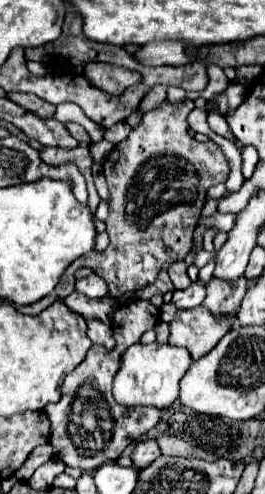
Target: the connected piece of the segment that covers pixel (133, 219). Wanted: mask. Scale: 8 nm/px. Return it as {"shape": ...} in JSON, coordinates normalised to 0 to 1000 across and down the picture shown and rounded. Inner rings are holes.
{"shape":[[[615,206],[592,223],[547,227],[525,255],[449,287],[389,328],[389,352],[411,377],[411,437],[396,445],[411,498],[389,510],[343,506],[245,547],[208,587],[117,619],[64,619],[94,636],[147,636],[208,607],[238,607],[283,587],[275,551],[306,538],[351,543],[358,555],[404,567],[411,599],[449,603],[577,575],[608,547],[691,526],[728,498],[728,466],[743,457],[781,385],[804,372],[849,368],[864,352],[857,320],[811,287],[743,287],[713,271],[706,231],[728,206],[683,211]]]}

